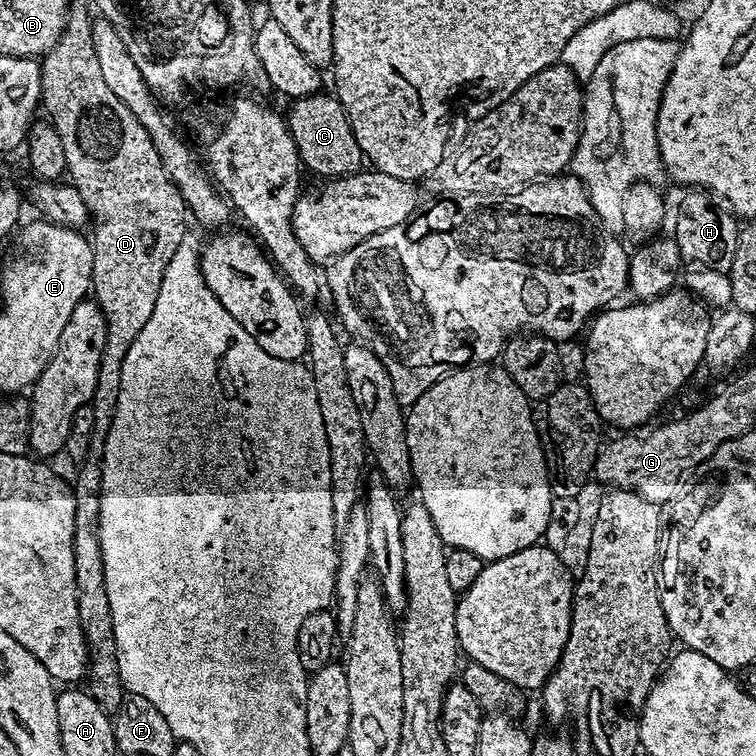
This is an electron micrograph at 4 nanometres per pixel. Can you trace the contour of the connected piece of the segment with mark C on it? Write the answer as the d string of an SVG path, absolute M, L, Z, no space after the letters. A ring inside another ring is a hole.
M317 94L301 96L289 112L286 112L286 123L296 143L300 163L305 169L317 172L321 178L350 176L361 171L365 163L364 153L354 138L348 116L335 95Z

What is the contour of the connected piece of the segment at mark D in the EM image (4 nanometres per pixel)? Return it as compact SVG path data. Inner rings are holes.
M73 3L66 13L64 21L64 29L58 38L58 42L49 51L44 53L42 63L40 64L40 95L42 97L42 108L52 115L50 124L53 126L61 139L62 149L65 151L65 166L69 183L78 190L80 197L84 200L87 209L91 215L91 223L93 232L90 232L90 242L92 245L91 260L91 293L93 300L102 310L103 320L106 324L106 334L103 342L103 350L100 351L98 376L95 378L94 394L89 400L88 407L91 410L91 428L90 439L86 449L85 457L77 463L75 478L72 478L73 494L75 502L75 528L74 528L74 578L75 578L75 604L78 606L79 625L82 626L84 641L88 647L88 670L86 673L86 691L94 698L94 702L102 708L104 712L114 714L118 710L118 706L122 702L122 698L126 695L124 684L120 680L120 671L118 670L118 654L116 653L116 643L114 642L114 626L110 618L110 604L106 598L106 588L104 586L104 567L102 566L102 552L100 550L100 487L104 484L104 465L102 463L105 456L106 438L109 436L110 426L113 424L114 410L117 408L118 390L121 389L121 372L122 362L125 361L126 351L133 344L134 338L141 332L142 327L149 321L150 314L154 310L154 302L157 301L158 290L161 289L162 278L165 276L165 268L169 264L170 258L173 257L175 250L181 245L182 241L187 237L186 220L188 222L187 206L183 202L183 198L174 184L173 180L168 176L162 164L162 158L158 156L158 152L154 148L153 142L150 140L150 134L147 133L146 127L138 122L138 118L127 109L125 103L121 101L106 86L105 79L98 68L98 58L95 57L94 46L91 40L91 30L93 21L88 18L88 12L82 5Z

